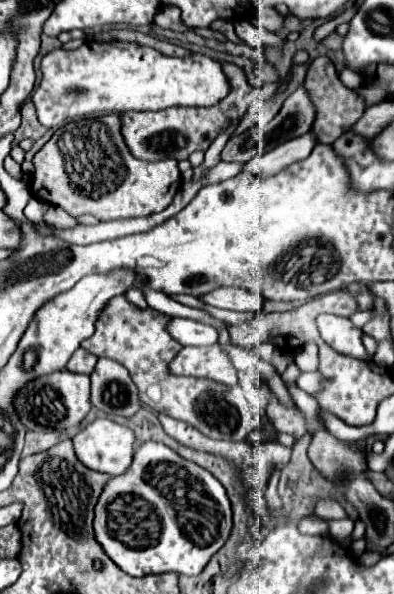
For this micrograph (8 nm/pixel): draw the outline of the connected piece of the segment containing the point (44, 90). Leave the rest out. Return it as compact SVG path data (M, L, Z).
M88 41L84 43L82 47L74 49L74 51L68 51L68 49L52 49L50 53L46 53L42 57L42 63L40 63L40 85L32 97L34 105L36 105L36 113L38 113L38 121L44 125L44 127L60 127L62 123L66 123L68 119L76 119L76 117L92 117L92 115L98 115L98 113L118 113L118 111L160 111L160 109L168 109L168 107L174 107L174 105L184 105L184 107L210 107L210 105L216 105L220 99L224 99L228 95L228 79L220 67L218 61L206 57L206 55L188 55L188 57L168 57L168 55L162 55L160 51L152 49L152 47L144 47L144 45L138 45L138 43L124 43L124 41L112 41L112 43L96 43L96 41Z

